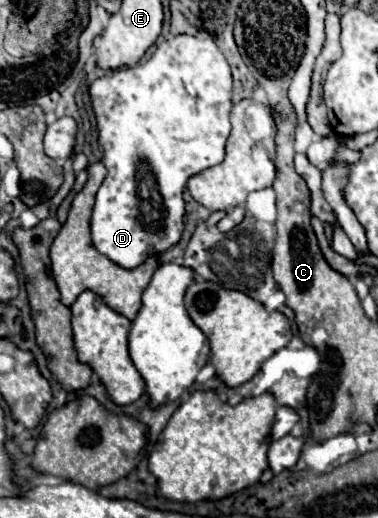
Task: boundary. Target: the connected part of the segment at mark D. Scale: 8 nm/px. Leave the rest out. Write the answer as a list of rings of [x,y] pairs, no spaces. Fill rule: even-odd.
[[[199,31],[197,35],[180,34],[180,36],[172,36],[168,40],[164,40],[162,44],[158,44],[158,48],[154,50],[154,54],[136,66],[130,68],[122,68],[116,70],[112,76],[102,76],[98,80],[94,80],[88,88],[90,100],[92,100],[92,110],[96,116],[96,126],[98,126],[98,144],[102,150],[102,164],[106,166],[108,174],[96,194],[96,204],[90,216],[90,236],[92,236],[92,244],[94,248],[104,254],[106,258],[110,258],[114,264],[118,264],[124,270],[132,270],[140,264],[144,264],[148,260],[148,256],[158,256],[166,250],[170,250],[172,246],[176,246],[182,238],[184,232],[184,200],[182,194],[186,190],[188,178],[192,178],[192,174],[200,174],[216,164],[220,164],[224,160],[224,146],[230,134],[230,108],[232,108],[232,74],[230,74],[230,66],[228,60],[224,58],[224,54],[220,52],[220,48],[212,42],[212,38],[207,32]]]

